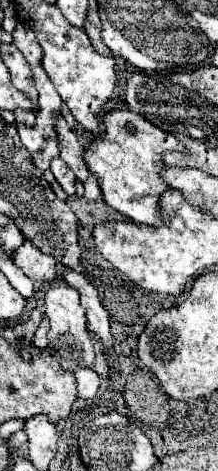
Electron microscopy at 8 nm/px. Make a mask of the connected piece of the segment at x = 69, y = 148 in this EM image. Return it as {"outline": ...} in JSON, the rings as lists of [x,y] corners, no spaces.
{"outline":[[[60,117],[60,123],[56,125],[58,135],[60,135],[60,157],[62,161],[74,171],[78,181],[86,181],[90,171],[86,167],[86,161],[82,157],[82,145],[76,137],[76,133],[68,127],[68,123]]]}

